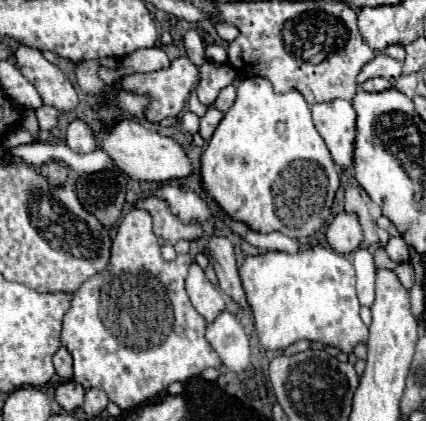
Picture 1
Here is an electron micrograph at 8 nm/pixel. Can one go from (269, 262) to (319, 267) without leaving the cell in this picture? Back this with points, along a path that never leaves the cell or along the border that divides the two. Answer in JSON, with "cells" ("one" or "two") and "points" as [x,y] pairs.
{"cells":"one","points":[[315,271]]}

